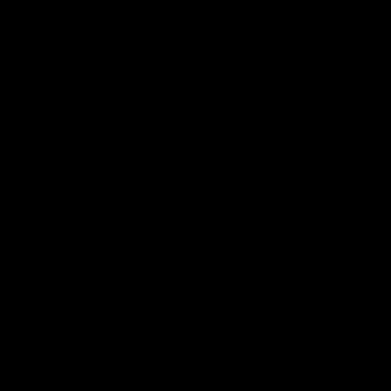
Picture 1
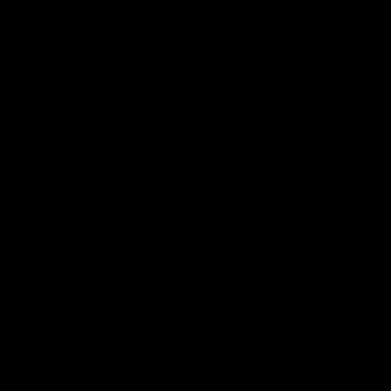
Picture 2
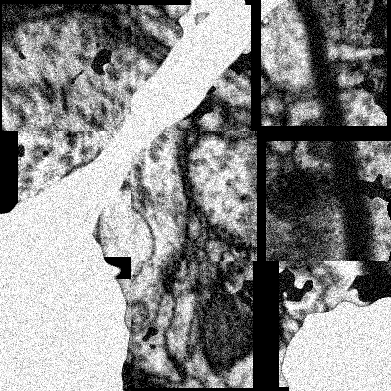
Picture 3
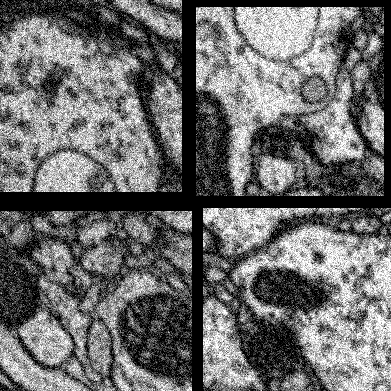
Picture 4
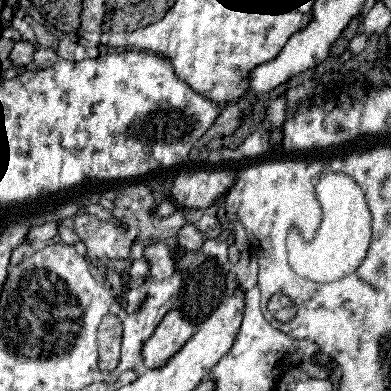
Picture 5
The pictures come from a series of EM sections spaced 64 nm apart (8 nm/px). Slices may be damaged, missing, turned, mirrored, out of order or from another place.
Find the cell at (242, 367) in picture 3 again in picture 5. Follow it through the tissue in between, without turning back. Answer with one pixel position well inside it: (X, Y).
(171, 334)

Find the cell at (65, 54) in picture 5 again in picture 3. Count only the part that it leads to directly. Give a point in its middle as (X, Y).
(347, 78)

